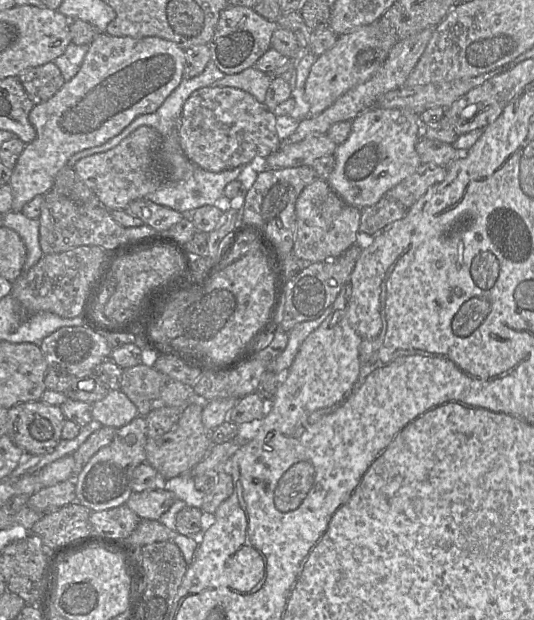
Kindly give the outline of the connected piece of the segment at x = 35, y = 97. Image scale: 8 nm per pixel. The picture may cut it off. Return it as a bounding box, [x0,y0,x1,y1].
[18,62,65,104]

